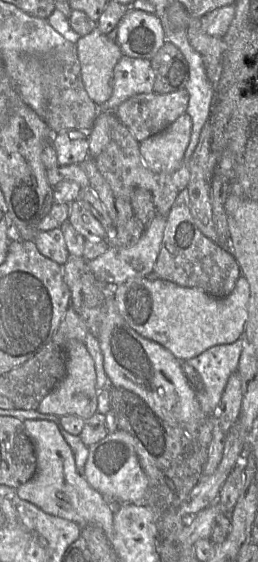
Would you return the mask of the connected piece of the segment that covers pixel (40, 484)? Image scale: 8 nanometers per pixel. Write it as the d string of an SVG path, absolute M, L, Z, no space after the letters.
M25 420L24 426L31 437L37 455L35 475L17 488L17 495L42 511L77 523L81 528L96 525L103 529L110 542L114 535L114 513L103 497L77 470L70 445L58 426L49 420Z

